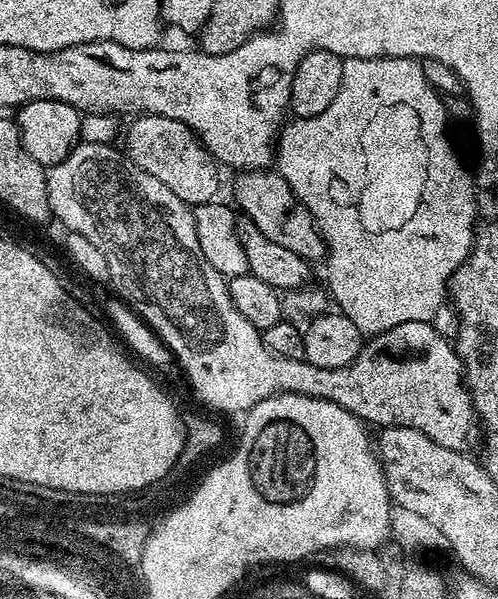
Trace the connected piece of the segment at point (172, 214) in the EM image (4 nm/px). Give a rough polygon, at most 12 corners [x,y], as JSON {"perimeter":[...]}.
{"perimeter":[[111,144],[46,169],[201,403],[278,392],[467,452],[452,341],[401,322],[350,366],[278,356],[201,254],[194,211]]}

